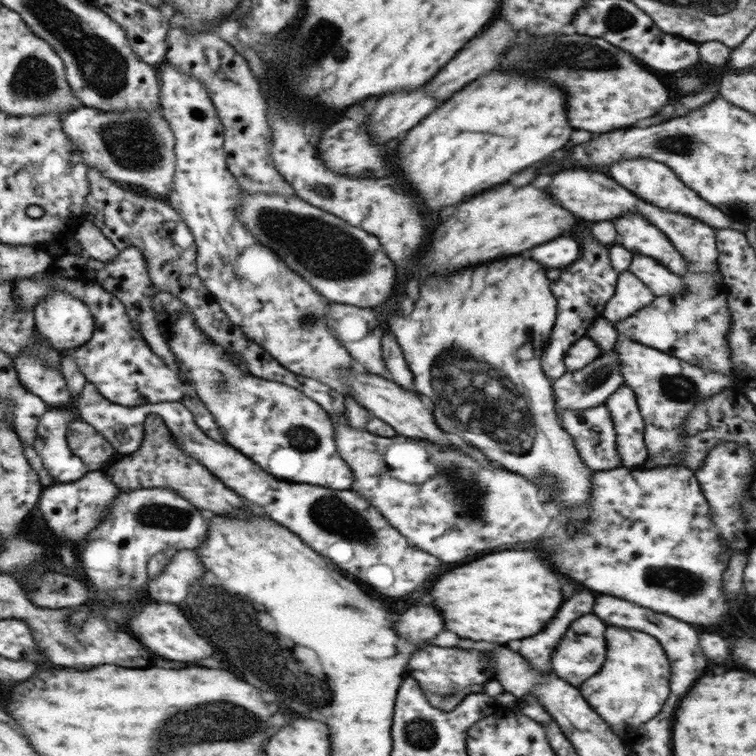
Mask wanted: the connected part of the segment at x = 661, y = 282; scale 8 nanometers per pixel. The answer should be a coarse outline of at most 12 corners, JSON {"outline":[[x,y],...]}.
{"outline":[[633,255],[629,271],[656,297],[686,293],[682,276]]}

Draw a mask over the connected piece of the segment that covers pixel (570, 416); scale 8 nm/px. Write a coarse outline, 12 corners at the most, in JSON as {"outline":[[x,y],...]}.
{"outline":[[608,407],[560,414],[582,461],[622,466]]}

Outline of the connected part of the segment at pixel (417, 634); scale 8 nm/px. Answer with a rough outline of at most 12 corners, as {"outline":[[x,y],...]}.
{"outline":[[430,604],[404,612],[396,628],[418,644],[444,630]]}

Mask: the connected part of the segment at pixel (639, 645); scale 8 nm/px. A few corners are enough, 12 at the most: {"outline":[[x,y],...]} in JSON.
{"outline":[[610,626],[582,696],[621,737],[670,696],[656,638]]}

